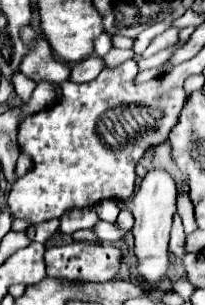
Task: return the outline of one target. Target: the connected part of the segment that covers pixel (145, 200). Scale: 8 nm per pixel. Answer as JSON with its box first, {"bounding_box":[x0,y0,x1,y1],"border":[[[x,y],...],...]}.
{"bounding_box":[114,170,175,286],"border":[[[151,170],[145,180],[141,182],[141,188],[133,196],[131,202],[121,202],[114,200],[119,204],[120,210],[129,210],[135,218],[133,226],[133,238],[135,238],[135,256],[139,260],[137,264],[137,276],[141,282],[159,286],[169,270],[169,230],[171,230],[171,220],[175,212],[175,182],[173,178],[163,172],[163,170]]]}

